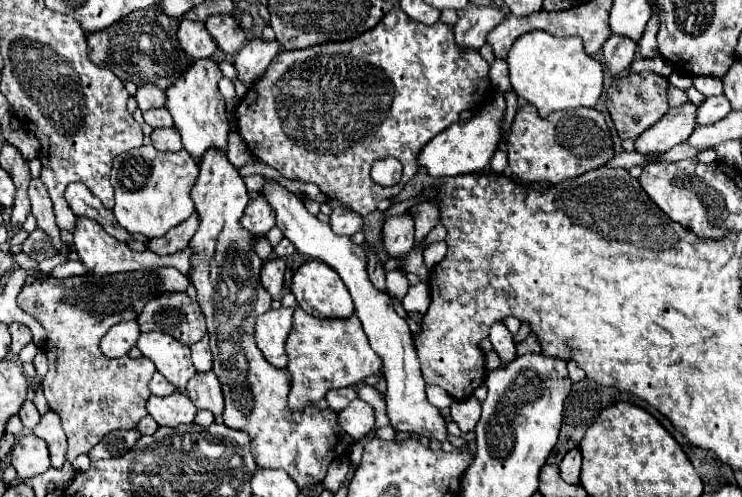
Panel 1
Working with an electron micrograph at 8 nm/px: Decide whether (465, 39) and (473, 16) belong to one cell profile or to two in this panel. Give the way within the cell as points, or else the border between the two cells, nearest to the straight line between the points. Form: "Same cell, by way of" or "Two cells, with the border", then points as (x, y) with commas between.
Same cell, by way of (480, 28), (481, 14)

